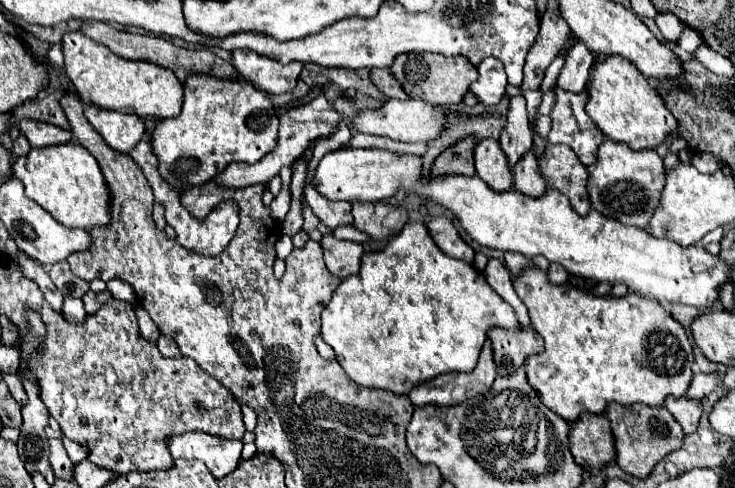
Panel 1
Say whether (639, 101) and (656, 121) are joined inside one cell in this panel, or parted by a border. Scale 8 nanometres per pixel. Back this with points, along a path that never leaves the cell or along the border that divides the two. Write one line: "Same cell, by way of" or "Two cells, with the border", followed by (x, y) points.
Same cell, by way of (650, 112)

